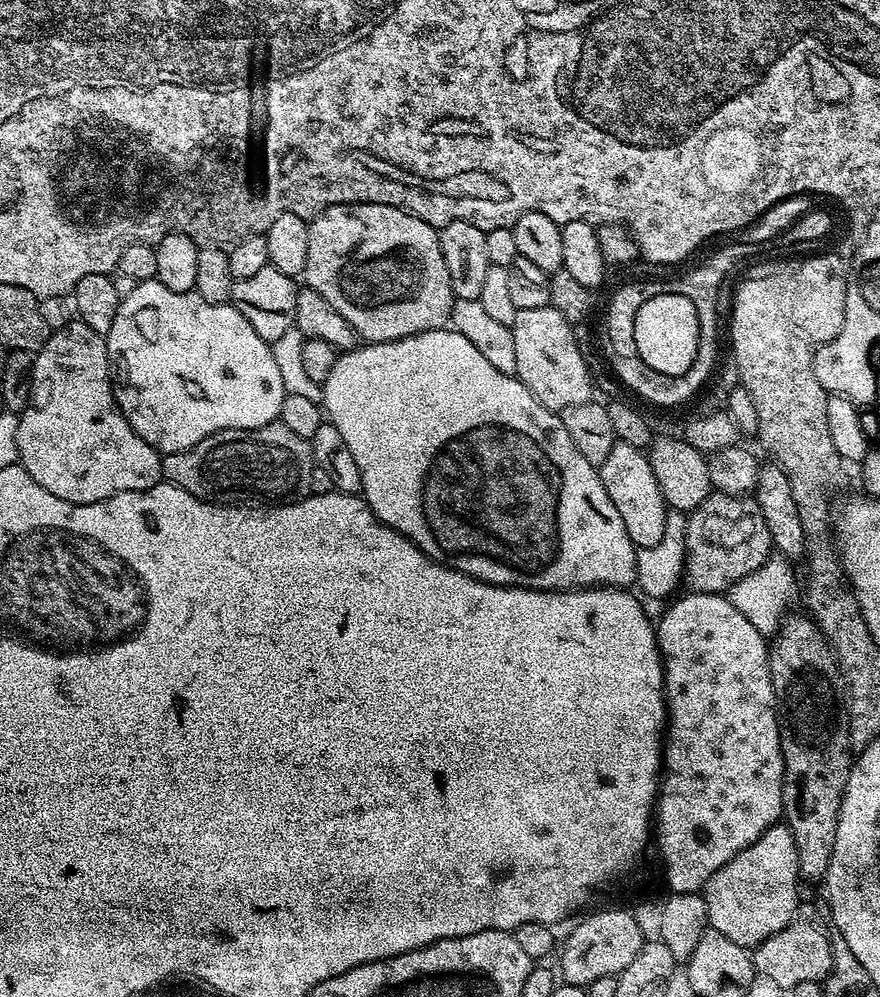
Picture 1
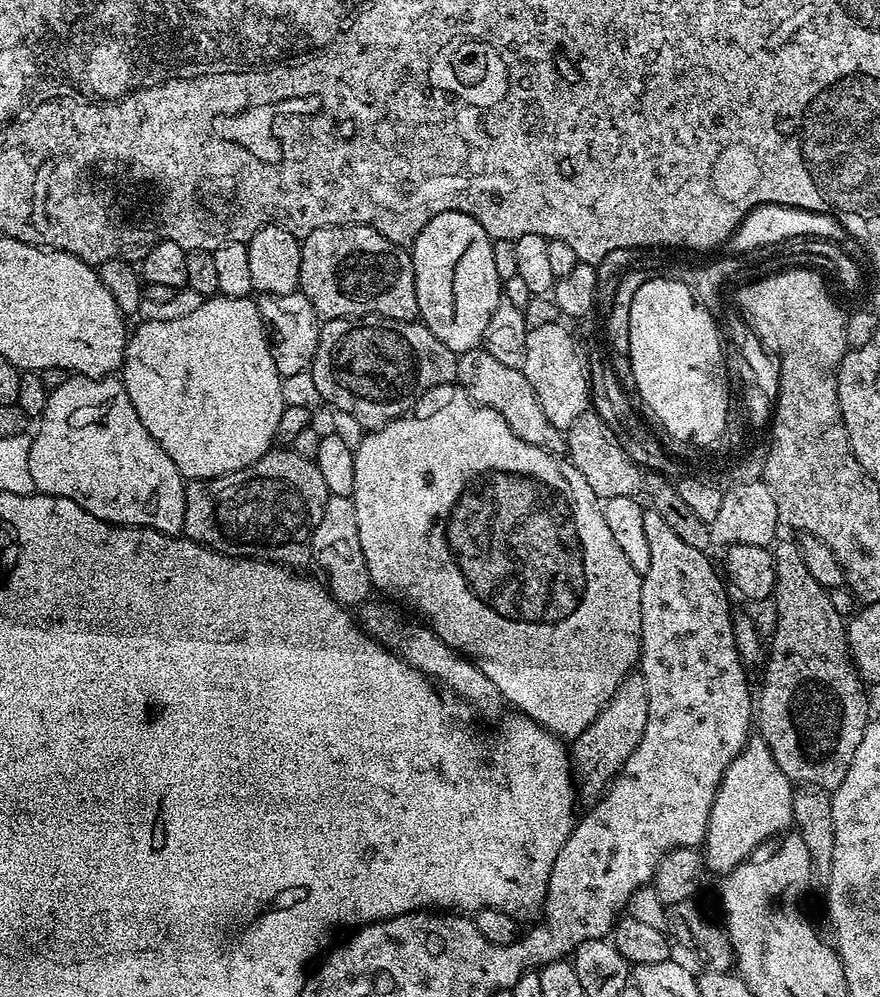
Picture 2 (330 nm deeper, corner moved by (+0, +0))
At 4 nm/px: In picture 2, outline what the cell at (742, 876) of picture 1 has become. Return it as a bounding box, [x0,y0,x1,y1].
[702,738,793,874]

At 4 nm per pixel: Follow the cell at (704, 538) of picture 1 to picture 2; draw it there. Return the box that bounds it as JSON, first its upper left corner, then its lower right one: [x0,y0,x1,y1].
[570,672,649,800]

